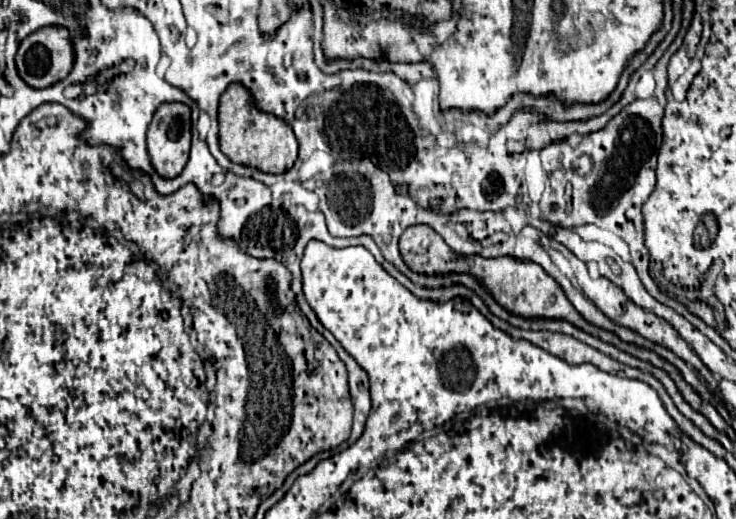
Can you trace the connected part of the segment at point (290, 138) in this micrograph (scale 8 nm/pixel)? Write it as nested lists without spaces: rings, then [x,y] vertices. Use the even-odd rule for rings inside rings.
[[[229,87],[219,103],[219,145],[221,151],[239,165],[259,169],[263,173],[285,173],[297,161],[297,139],[281,119],[263,115],[245,87]]]

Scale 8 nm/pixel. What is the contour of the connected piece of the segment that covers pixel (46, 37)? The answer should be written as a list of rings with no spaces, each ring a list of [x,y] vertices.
[[[45,27],[31,33],[21,41],[19,51],[15,55],[15,63],[19,77],[33,89],[45,89],[63,81],[73,67],[73,55],[71,55],[71,43],[67,39],[67,31],[63,31],[63,27]]]

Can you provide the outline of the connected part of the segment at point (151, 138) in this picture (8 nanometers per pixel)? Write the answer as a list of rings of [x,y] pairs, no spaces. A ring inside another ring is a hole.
[[[163,103],[153,115],[153,121],[147,131],[147,151],[153,169],[163,179],[175,179],[187,165],[189,145],[191,145],[191,111],[183,103]]]

